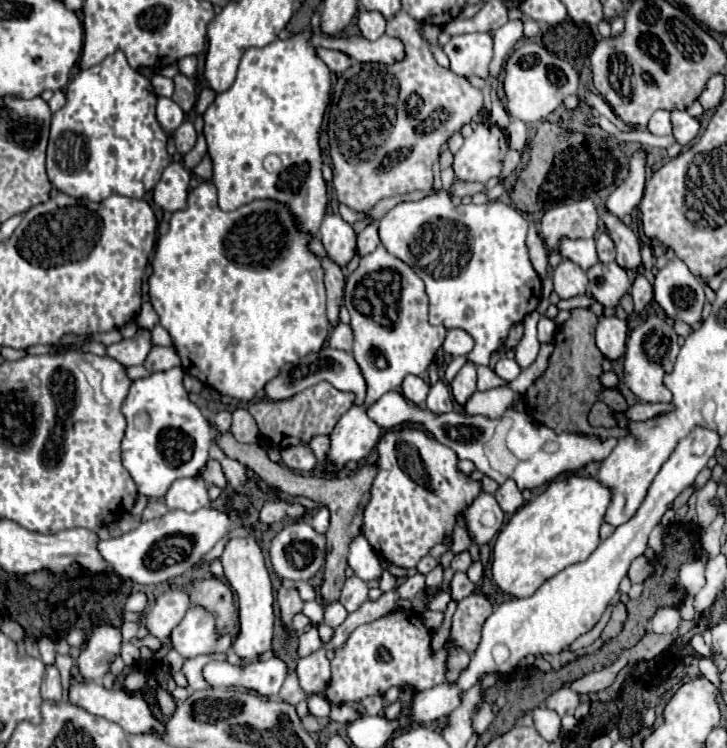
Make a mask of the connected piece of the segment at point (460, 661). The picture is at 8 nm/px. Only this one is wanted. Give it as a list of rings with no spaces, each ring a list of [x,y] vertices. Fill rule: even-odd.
[[[461,648],[453,650],[451,656],[449,656],[449,672],[447,672],[447,680],[453,682],[453,680],[459,676],[459,672],[461,672],[463,668],[467,668],[469,660],[471,660],[469,652],[465,652],[465,650],[461,650]]]

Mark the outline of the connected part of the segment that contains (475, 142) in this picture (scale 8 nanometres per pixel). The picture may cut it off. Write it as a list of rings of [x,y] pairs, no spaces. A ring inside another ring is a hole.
[[[475,124],[473,134],[465,138],[461,150],[455,154],[455,176],[459,180],[485,184],[501,172],[505,152],[507,138],[499,126]]]

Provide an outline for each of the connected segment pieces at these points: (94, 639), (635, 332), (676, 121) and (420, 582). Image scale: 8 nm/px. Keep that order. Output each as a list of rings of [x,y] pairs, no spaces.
[[[107,622],[93,626],[89,642],[81,648],[77,668],[85,680],[99,680],[107,674],[109,664],[121,650],[121,630]]]
[[[645,314],[637,326],[629,330],[627,336],[627,348],[623,356],[623,382],[625,386],[645,402],[669,402],[671,392],[663,386],[665,372],[671,372],[673,362],[679,354],[677,334],[671,326],[667,326],[665,320],[661,320],[655,314]]]
[[[685,110],[671,112],[671,124],[673,124],[673,136],[681,146],[689,146],[699,134],[699,120],[691,118]]]
[[[415,574],[415,576],[407,578],[403,584],[399,584],[399,586],[395,588],[395,592],[397,592],[399,600],[409,600],[409,602],[413,602],[413,600],[417,598],[417,594],[421,592],[423,586],[425,586],[425,576]]]

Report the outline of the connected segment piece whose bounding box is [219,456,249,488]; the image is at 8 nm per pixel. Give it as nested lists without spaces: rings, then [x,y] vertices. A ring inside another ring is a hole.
[[[223,458],[223,460],[219,460],[221,462],[221,466],[223,466],[223,474],[225,474],[225,478],[233,484],[233,486],[245,486],[247,482],[249,482],[249,478],[247,478],[247,474],[245,474],[245,466],[243,464],[239,464],[237,460],[231,460],[231,458]]]

